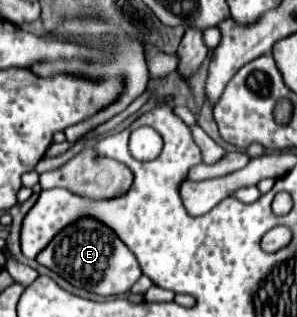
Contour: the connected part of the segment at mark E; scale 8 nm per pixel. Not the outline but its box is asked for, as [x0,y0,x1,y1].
[36,219,142,297]

